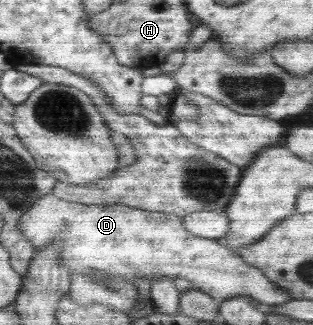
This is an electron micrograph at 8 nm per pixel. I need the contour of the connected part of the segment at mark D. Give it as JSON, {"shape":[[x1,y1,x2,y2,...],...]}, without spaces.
{"shape":[[47,193,38,197,38,200,30,205,30,208,20,217,20,230,28,239,29,243,34,245,37,250,42,250,45,245,52,242,57,236,65,237,63,249,59,252,60,262,73,273,79,272,98,272,111,271,113,275,119,275,121,281,133,285,137,291,137,277,147,279,147,283,153,285,155,281,161,281,161,278,169,277,175,280,177,277,185,278,196,290,203,291,205,295,213,299,233,299,233,297,249,297,257,301,262,306,283,304,292,301,291,295,283,288,277,289,268,277,256,267,243,261,243,258,237,252,231,251,220,239,209,239,199,237,189,233,183,225,183,220,177,214,150,212,144,209,132,208,126,205,87,205,68,202,52,193]]}

